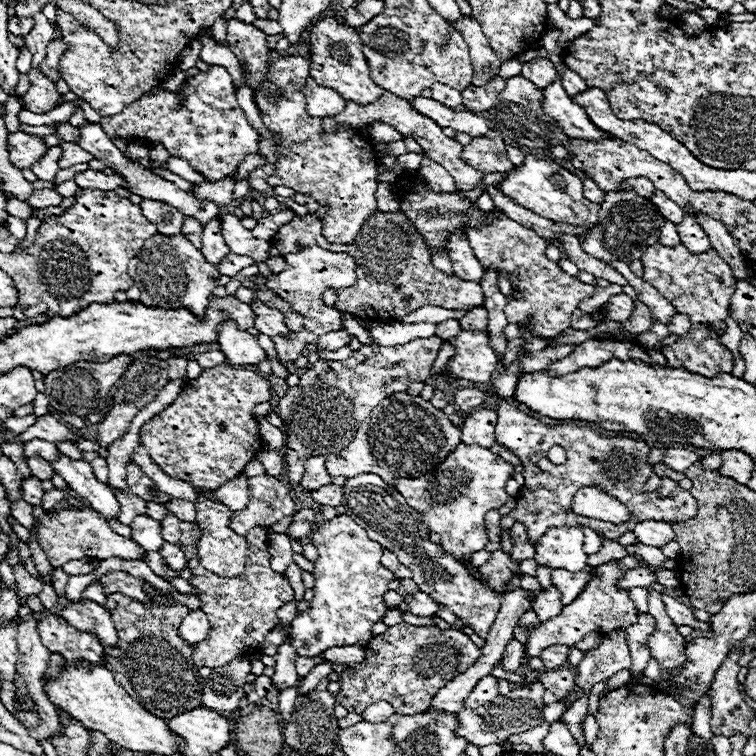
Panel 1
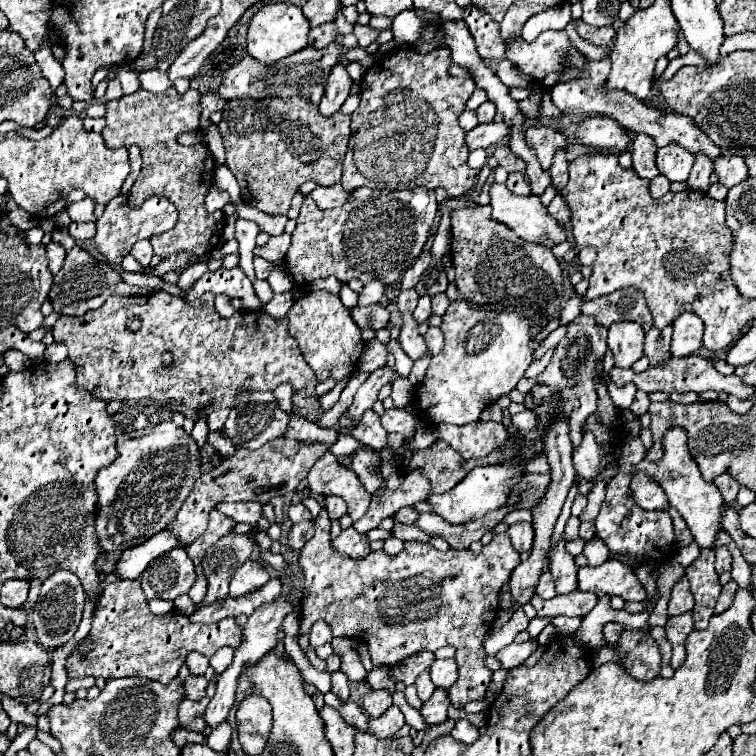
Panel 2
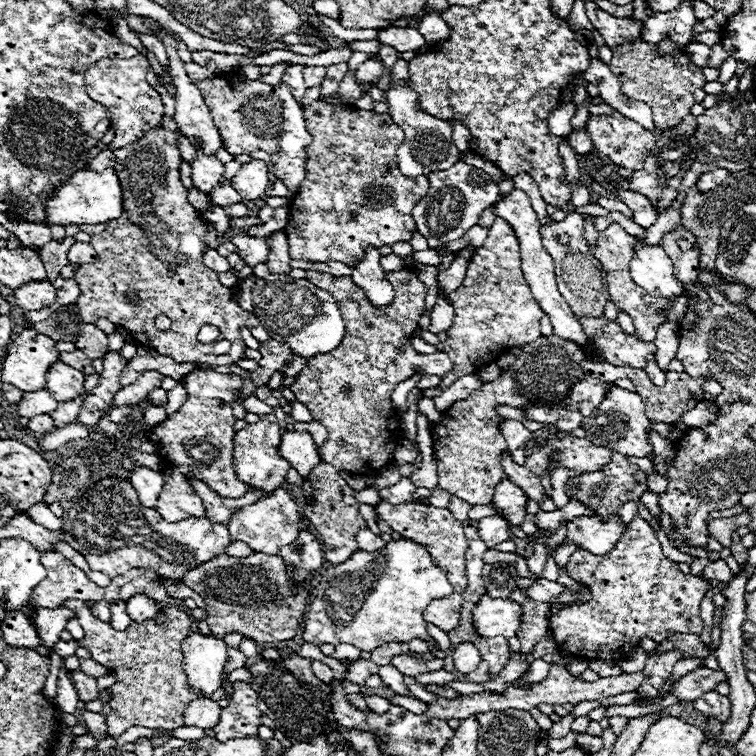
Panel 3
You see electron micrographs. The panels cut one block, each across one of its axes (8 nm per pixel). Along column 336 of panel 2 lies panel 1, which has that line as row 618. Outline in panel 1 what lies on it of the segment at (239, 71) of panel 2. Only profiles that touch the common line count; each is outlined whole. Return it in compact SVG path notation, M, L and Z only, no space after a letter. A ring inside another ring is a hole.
M46 614L38 624L38 634L50 652L62 654L68 662L78 662L82 658L90 664L102 662L100 642L90 634L70 628L62 616Z

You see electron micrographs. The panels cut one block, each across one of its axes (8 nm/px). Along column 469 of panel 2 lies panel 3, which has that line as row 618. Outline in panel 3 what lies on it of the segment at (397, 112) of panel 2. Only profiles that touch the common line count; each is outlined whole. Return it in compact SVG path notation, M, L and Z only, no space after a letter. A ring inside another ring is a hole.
M66 600L64 608L76 612L80 626L84 628L84 638L80 644L88 648L90 656L106 666L114 676L116 684L108 688L112 712L106 716L108 734L120 736L130 726L146 728L168 728L176 730L184 726L186 706L198 698L196 692L188 688L188 678L182 670L182 640L192 632L192 616L182 604L168 604L162 608L166 614L164 624L156 624L154 618L144 620L142 624L130 624L126 630L116 632L108 622L98 620L82 600Z

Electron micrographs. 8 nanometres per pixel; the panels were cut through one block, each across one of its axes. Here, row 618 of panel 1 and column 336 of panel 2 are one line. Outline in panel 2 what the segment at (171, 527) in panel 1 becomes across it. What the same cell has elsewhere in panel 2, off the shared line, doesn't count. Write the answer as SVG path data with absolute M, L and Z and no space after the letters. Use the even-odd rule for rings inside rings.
M356 188L348 202L334 210L320 210L312 196L304 198L300 216L296 220L296 230L292 232L292 244L286 254L286 268L294 276L298 286L308 286L316 278L336 276L340 282L350 282L352 278L360 278L362 284L378 278L384 284L394 284L408 266L422 254L422 248L428 240L428 232L438 212L438 202L434 200L434 192L426 188L416 190L370 190L370 188Z

